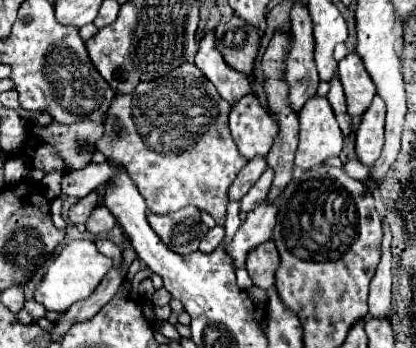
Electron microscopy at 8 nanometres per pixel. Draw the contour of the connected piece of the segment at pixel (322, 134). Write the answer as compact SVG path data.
M311 97L299 113L301 133L295 165L313 169L327 157L339 155L343 147L343 133L335 121L333 109L325 97Z

